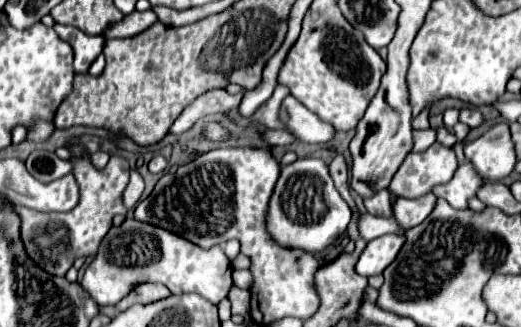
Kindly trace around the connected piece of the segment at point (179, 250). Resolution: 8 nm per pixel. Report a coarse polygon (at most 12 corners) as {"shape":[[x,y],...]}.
{"shape":[[155,225],[109,229],[81,285],[111,307],[141,283],[217,305],[221,247]]}

